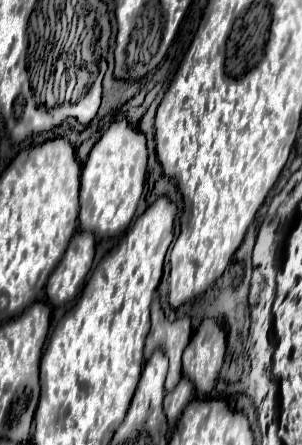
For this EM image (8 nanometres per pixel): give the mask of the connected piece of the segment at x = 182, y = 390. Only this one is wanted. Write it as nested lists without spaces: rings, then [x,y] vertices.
[[[186,378],[180,380],[180,384],[178,384],[178,388],[174,392],[166,394],[164,408],[166,408],[166,416],[168,416],[170,428],[176,426],[182,410],[188,406],[188,402],[192,400],[192,396],[194,396],[194,388],[192,388],[192,384]]]

